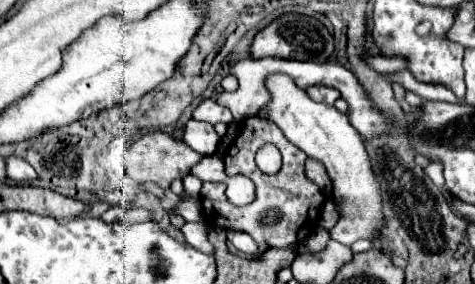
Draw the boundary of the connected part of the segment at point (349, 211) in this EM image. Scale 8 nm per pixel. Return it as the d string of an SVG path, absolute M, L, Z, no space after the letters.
M268 75L264 85L270 93L270 101L264 105L270 119L282 129L290 143L294 143L310 159L320 161L326 167L326 173L332 181L332 195L338 203L340 213L340 219L330 231L330 237L348 247L358 239L378 239L382 235L382 229L386 227L386 217L382 211L382 193L378 177L372 171L372 163L366 153L362 135L350 125L344 113L340 113L334 105L312 101L308 93L300 89L288 75Z

